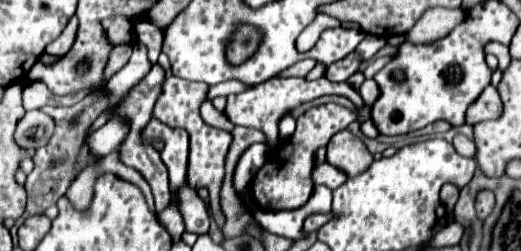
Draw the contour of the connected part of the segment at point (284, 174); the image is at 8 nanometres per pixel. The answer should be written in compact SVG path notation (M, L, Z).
M321 104L321 106L309 108L305 114L297 118L297 130L293 132L293 136L269 148L267 162L259 168L259 172L251 180L251 186L249 186L251 198L257 202L259 208L265 208L265 210L279 210L279 200L283 210L297 210L299 206L305 206L313 190L311 170L315 168L315 150L321 146L327 146L331 136L347 128L351 122L363 124L369 118L371 118L369 106L363 106L361 110L349 110L339 104Z

